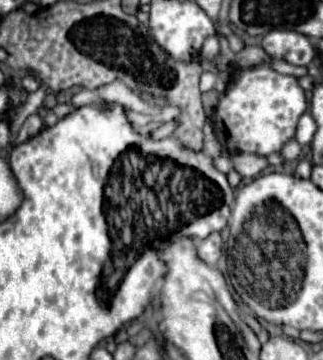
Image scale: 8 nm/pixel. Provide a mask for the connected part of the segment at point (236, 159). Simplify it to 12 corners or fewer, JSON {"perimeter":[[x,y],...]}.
{"perimeter":[[237,152],[231,156],[233,170],[255,178],[267,166],[257,154]]}

